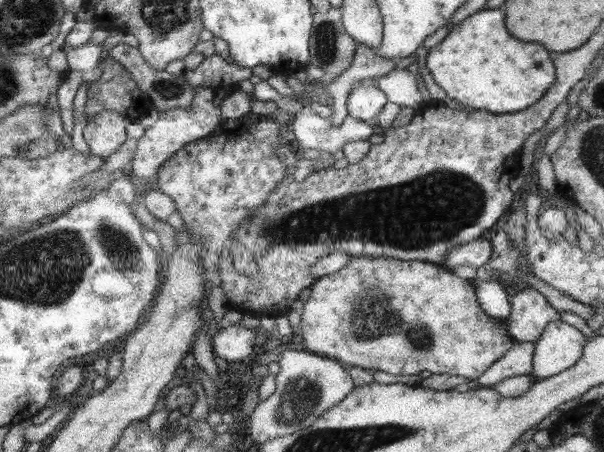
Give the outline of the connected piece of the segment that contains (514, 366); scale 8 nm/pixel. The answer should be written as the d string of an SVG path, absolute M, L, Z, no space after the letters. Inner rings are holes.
M514 341L513 346L497 359L483 375L476 378L480 387L494 388L503 379L512 376L529 375L532 372L534 342Z

